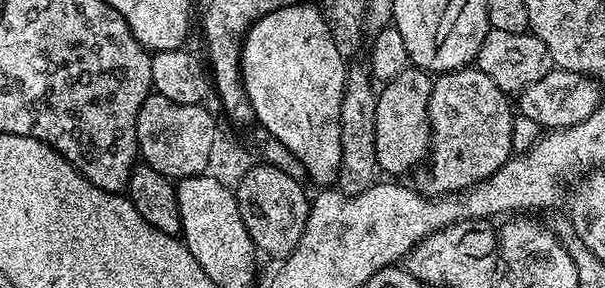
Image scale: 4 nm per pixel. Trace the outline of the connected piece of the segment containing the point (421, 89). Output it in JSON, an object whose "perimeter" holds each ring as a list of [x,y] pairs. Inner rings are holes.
{"perimeter":[[[408,68],[377,91],[375,150],[378,168],[383,175],[402,176],[398,174],[417,171],[427,161],[430,152],[428,104],[433,87],[434,78],[427,71]]]}

